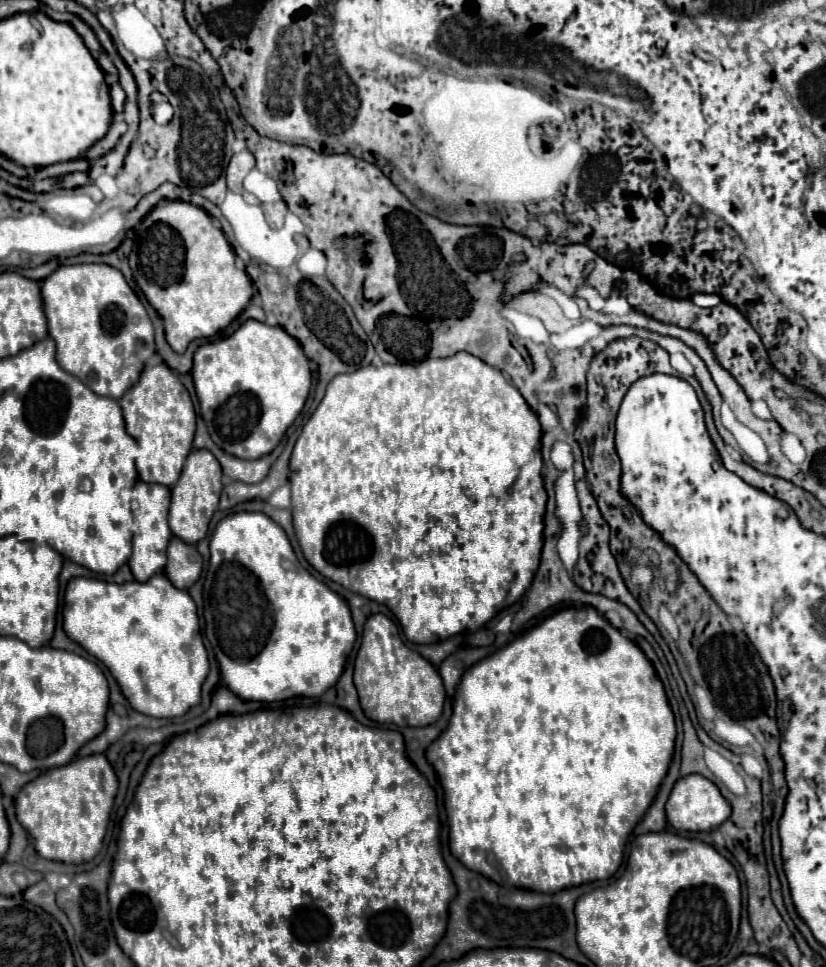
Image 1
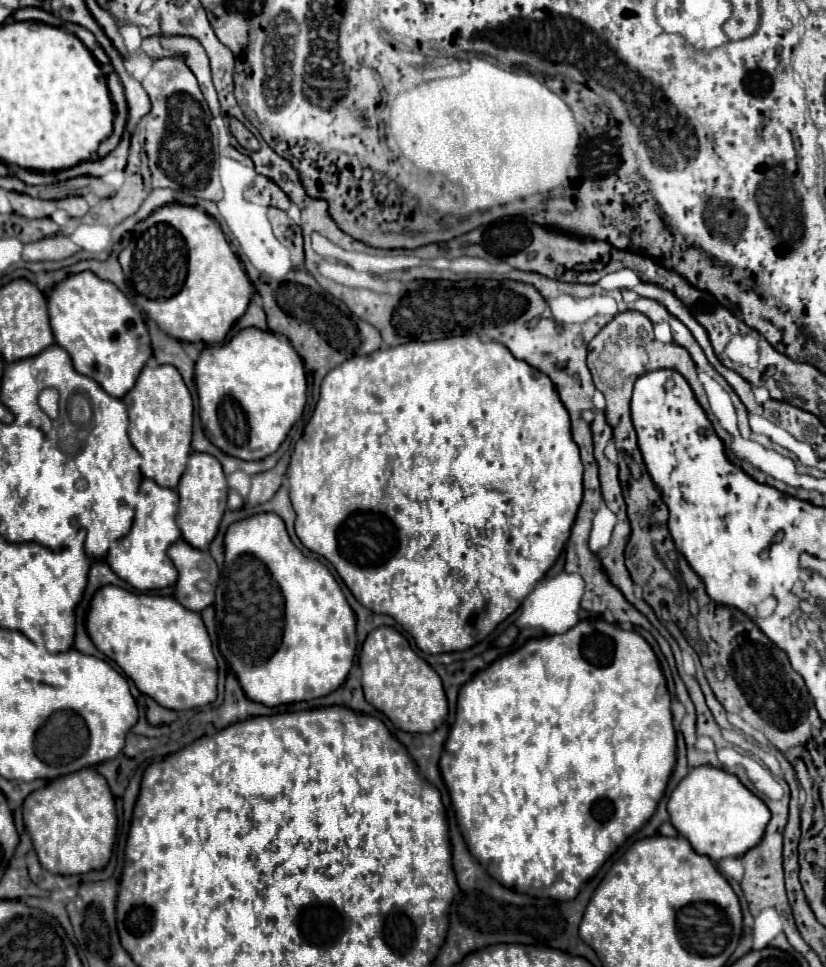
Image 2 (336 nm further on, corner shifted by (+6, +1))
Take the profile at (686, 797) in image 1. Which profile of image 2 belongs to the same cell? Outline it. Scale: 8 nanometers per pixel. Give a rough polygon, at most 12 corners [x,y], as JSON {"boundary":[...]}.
{"boundary":[[693,768],[667,804],[699,854],[743,856],[771,814],[733,774]]}

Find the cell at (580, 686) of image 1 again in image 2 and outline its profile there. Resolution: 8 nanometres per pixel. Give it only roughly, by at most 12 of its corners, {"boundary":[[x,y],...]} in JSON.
{"boundary":[[581,620],[459,690],[491,878],[573,900],[657,810],[665,676]]}

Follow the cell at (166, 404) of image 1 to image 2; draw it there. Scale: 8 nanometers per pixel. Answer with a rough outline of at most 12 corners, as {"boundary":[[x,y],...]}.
{"boundary":[[146,365],[123,402],[141,474],[175,488],[193,400],[171,365]]}

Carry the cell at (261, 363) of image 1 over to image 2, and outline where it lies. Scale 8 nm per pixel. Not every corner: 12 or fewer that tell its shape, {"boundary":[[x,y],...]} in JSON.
{"boundary":[[245,328],[195,362],[205,436],[273,454],[307,400],[285,338]]}

